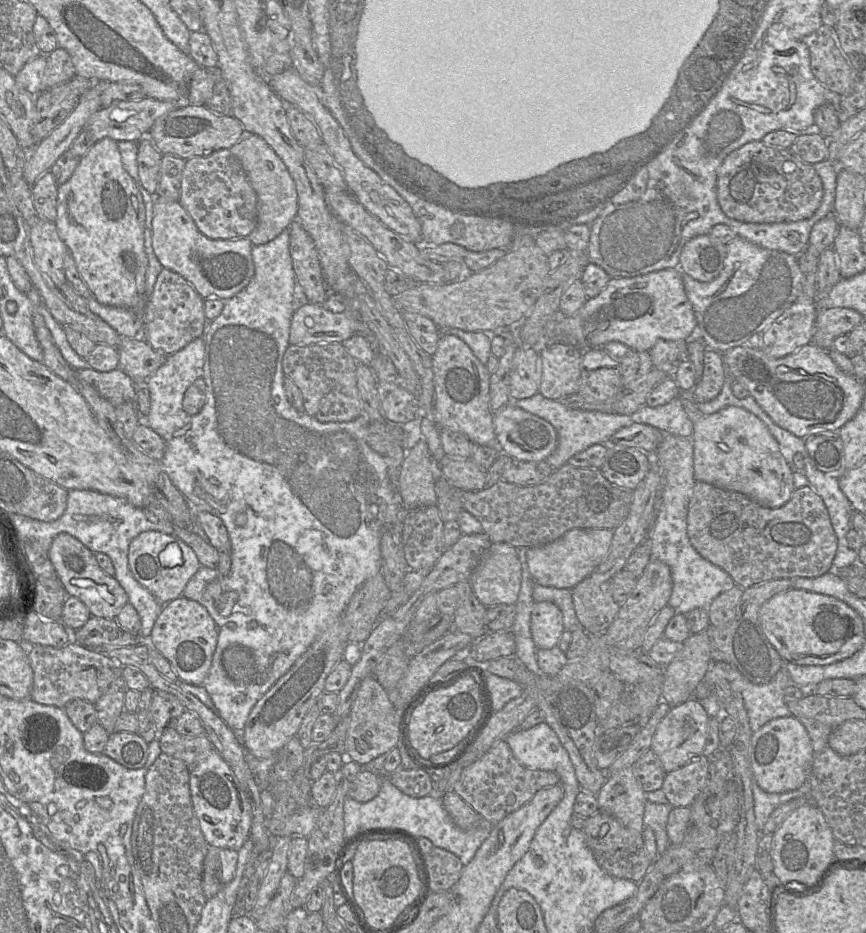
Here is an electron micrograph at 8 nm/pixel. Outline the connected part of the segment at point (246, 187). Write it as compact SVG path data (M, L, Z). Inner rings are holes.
M228 149L192 157L186 161L179 202L199 231L210 239L249 237L258 222L257 195L239 160Z

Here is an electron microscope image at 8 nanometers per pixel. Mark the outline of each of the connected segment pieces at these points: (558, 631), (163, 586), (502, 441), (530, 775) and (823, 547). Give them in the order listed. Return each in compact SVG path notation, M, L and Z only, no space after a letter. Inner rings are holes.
M552 602L533 603L530 630L537 649L550 649L556 646L564 631L561 610Z
M148 530L138 534L130 543L128 563L135 579L148 589L161 604L183 595L188 581L200 568L195 551L174 534Z
M511 403L494 412L494 432L501 453L518 460L546 460L558 442L557 432L549 422Z
M502 739L463 769L452 790L484 820L495 825L529 802L539 790L559 783L560 778L555 772L531 770L521 765L513 756L506 739Z
M696 481L689 500L687 533L697 552L727 572L735 584L743 589L775 579L814 578L834 570L837 536L822 498L809 486L795 488L783 506L768 508L741 493Z

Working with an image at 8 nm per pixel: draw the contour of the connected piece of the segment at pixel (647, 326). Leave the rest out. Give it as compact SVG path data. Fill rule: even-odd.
M678 268L664 269L635 277L611 278L606 287L597 296L588 298L584 305L576 313L568 317L568 323L570 325L570 334L574 337L578 346L582 347L582 349L603 347L608 342L617 341L625 344L627 347L629 347L629 349L636 351L650 351L658 340L688 341L690 338L694 337L697 332L697 320L692 304L685 292L682 272Z

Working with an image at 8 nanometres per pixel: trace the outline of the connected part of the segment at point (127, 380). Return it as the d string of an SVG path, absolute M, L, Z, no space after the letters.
M88 367L76 372L82 380L92 385L114 407L127 401L136 402L134 379L119 368L100 372Z

